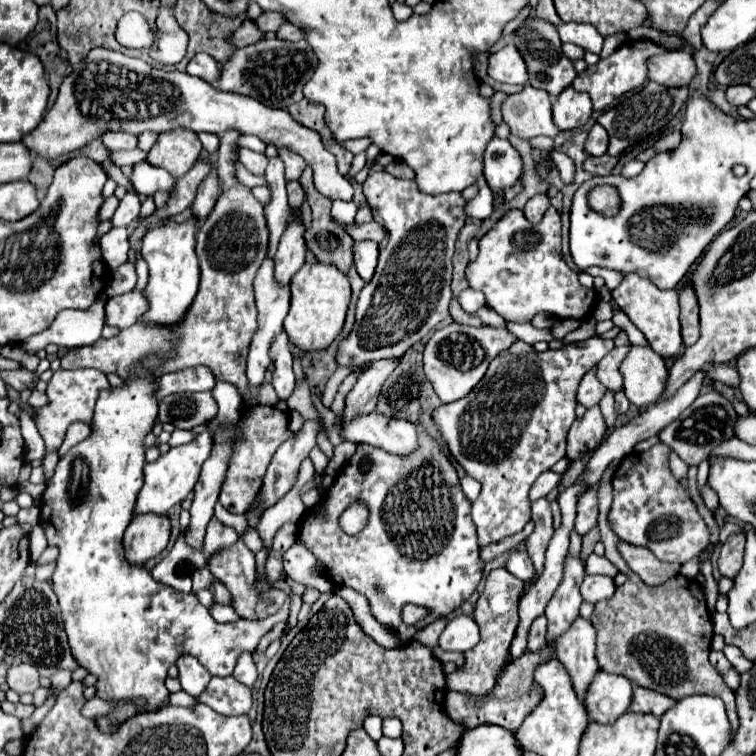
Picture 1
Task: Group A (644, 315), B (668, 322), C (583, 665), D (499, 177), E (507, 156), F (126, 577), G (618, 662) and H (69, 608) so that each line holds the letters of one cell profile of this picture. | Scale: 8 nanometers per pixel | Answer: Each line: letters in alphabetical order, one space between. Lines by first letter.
A B
C
D E
F H
G

